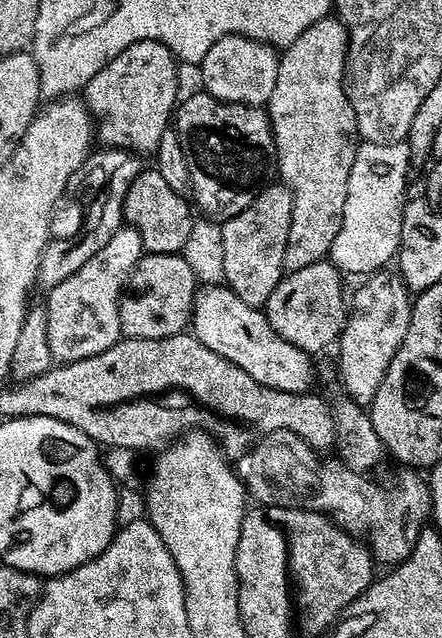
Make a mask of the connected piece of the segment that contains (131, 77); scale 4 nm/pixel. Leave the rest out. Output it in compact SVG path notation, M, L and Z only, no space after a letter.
M146 40L133 42L129 50L121 50L117 58L97 70L86 86L85 103L97 125L98 143L136 154L154 153L181 96L178 67L175 55L164 44Z

